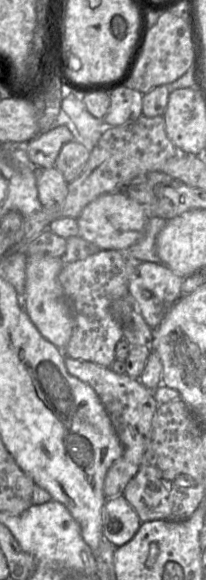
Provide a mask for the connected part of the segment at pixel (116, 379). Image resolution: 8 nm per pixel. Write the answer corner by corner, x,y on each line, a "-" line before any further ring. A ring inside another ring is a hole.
65,357
64,363
70,375
88,384
96,392
122,444
123,453
108,469
103,485
103,493
107,499
122,495
128,482
137,473
150,441
153,418
158,406
153,391
143,386
139,379
133,379
127,374
118,375
110,368
93,362

